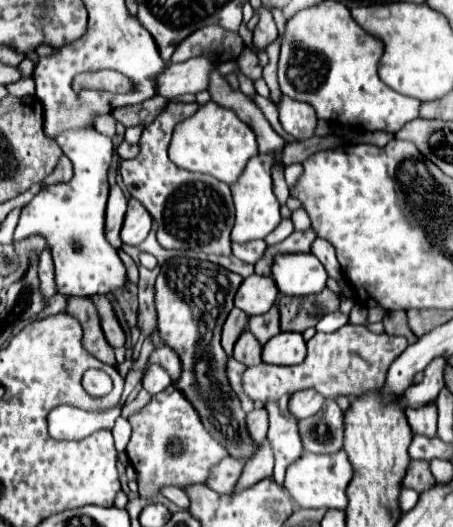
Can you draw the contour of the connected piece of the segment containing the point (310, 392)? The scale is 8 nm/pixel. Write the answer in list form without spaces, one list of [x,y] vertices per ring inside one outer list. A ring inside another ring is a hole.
[[[306,389],[306,391],[298,391],[290,397],[290,413],[296,419],[306,419],[312,417],[320,411],[320,407],[324,405],[324,397],[316,391],[316,389]]]

